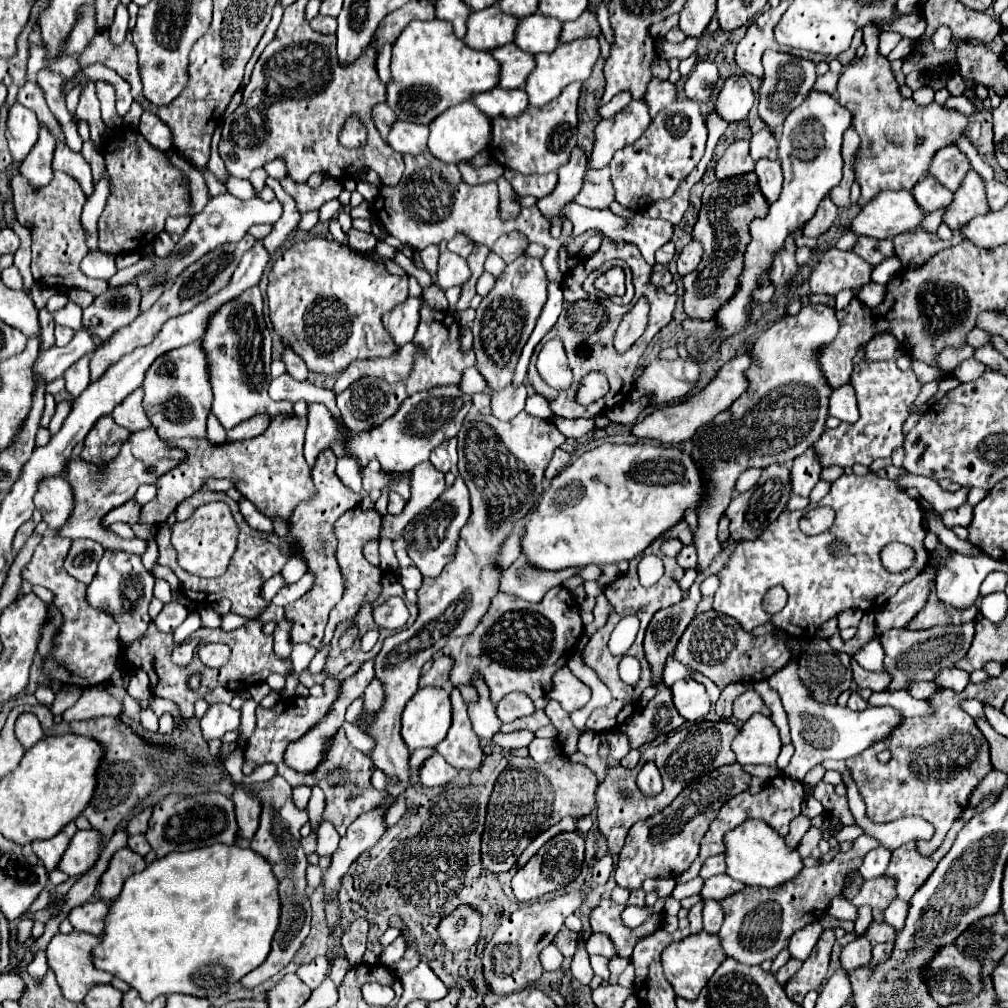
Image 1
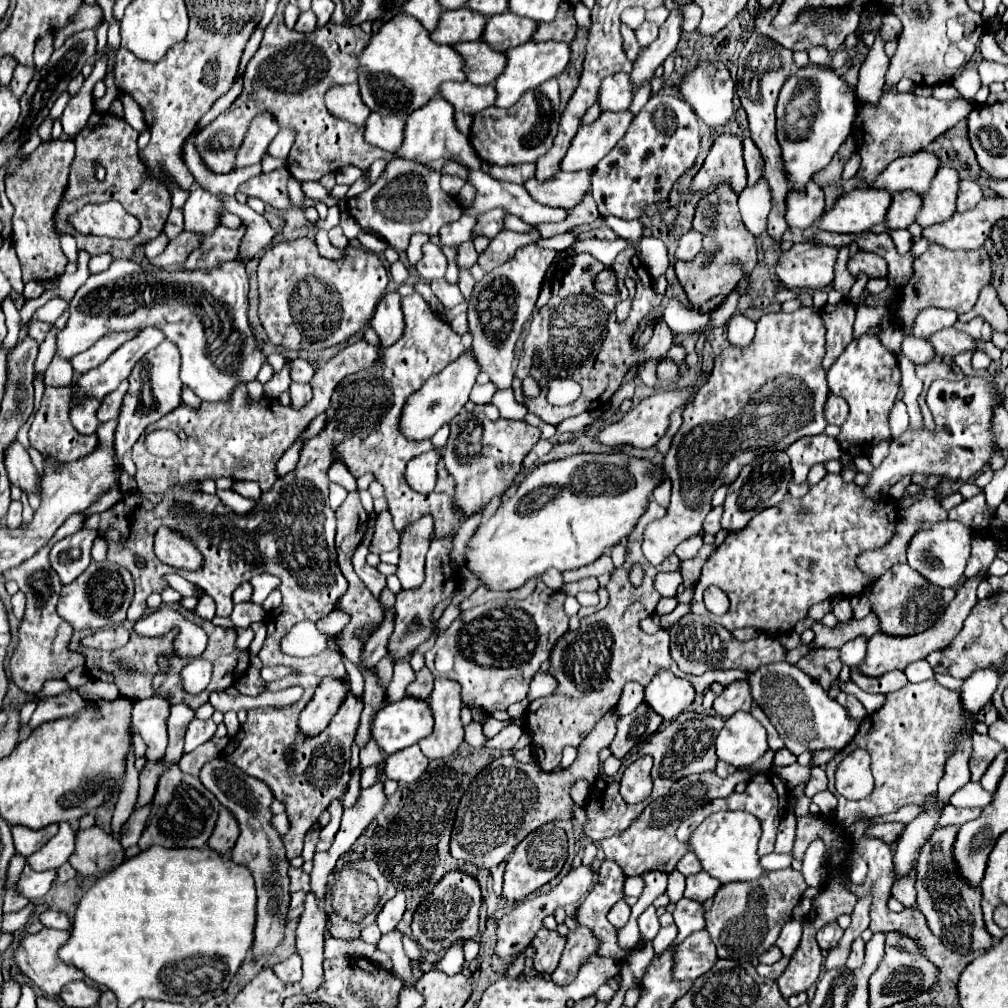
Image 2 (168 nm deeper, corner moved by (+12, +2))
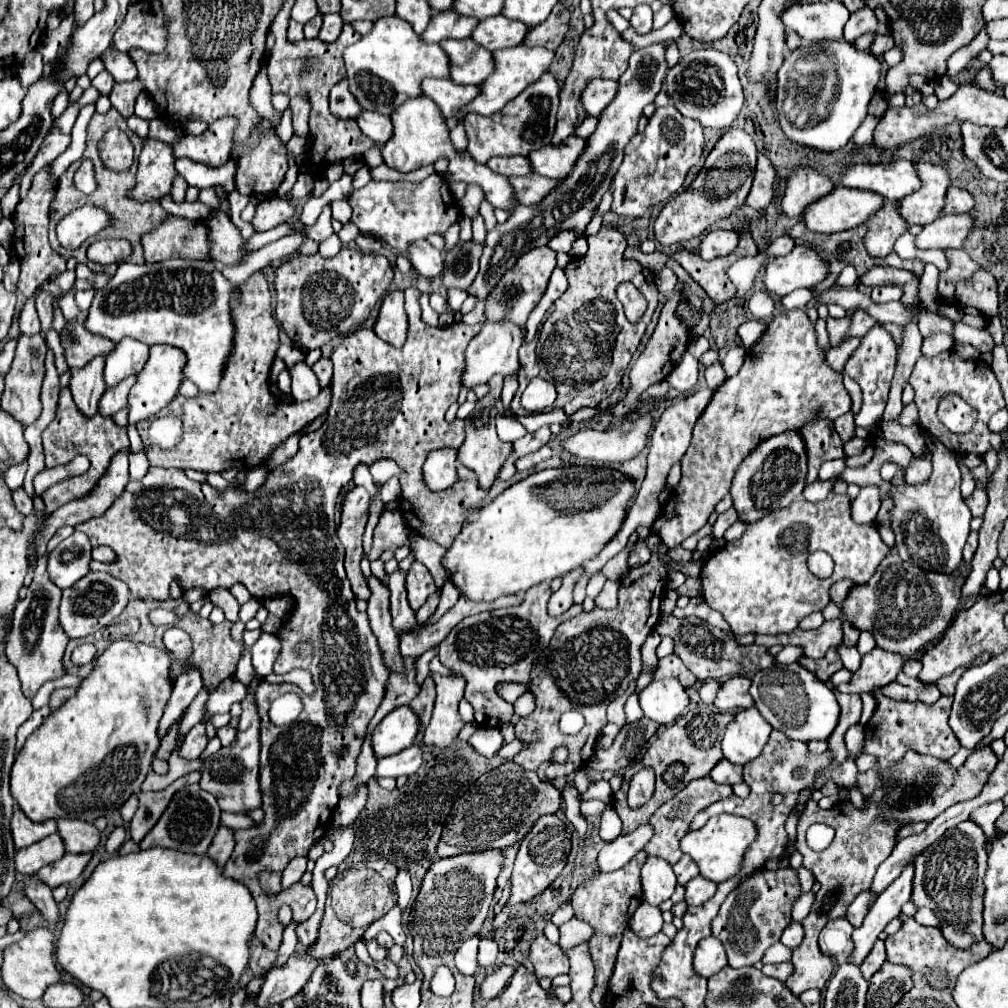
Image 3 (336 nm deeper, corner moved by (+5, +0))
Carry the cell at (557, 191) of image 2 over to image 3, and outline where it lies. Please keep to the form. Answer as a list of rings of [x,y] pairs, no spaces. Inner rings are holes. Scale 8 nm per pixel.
[[[539,174],[509,178],[509,182],[511,182],[511,186],[515,186],[515,198],[519,198],[519,204],[541,202],[557,184],[553,178],[545,178]]]

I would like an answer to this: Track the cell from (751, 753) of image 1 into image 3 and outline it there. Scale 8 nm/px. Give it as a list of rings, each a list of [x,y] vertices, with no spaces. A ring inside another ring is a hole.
[[[755,708],[735,714],[723,736],[723,754],[733,764],[747,764],[757,758],[771,734],[769,722]]]

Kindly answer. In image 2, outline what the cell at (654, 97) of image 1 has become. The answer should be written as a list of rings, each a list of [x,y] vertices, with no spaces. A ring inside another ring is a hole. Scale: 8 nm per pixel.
[[[618,72],[614,76],[608,76],[602,82],[600,94],[598,94],[598,104],[602,110],[612,110],[612,112],[628,110],[632,106],[634,92],[636,92],[636,88],[632,88],[630,74]]]

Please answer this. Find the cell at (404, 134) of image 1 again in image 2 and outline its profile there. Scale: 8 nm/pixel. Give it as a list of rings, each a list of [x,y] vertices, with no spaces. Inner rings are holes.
[[[372,112],[366,122],[364,136],[370,144],[396,154],[400,150],[400,144],[404,142],[404,118],[380,116]]]

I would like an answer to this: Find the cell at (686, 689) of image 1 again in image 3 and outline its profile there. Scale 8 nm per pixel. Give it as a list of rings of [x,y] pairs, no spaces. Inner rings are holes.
[[[677,678],[653,680],[639,692],[639,706],[649,720],[669,724],[687,708],[689,698]]]

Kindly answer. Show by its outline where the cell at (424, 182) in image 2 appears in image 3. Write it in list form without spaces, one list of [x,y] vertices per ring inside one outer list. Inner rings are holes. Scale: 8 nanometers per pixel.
[[[437,172],[419,184],[371,180],[367,186],[353,190],[349,196],[349,204],[353,208],[351,222],[361,234],[375,236],[387,242],[391,248],[407,252],[411,242],[427,238],[433,232],[445,234],[445,230],[459,220],[459,206],[447,188],[449,186]]]

